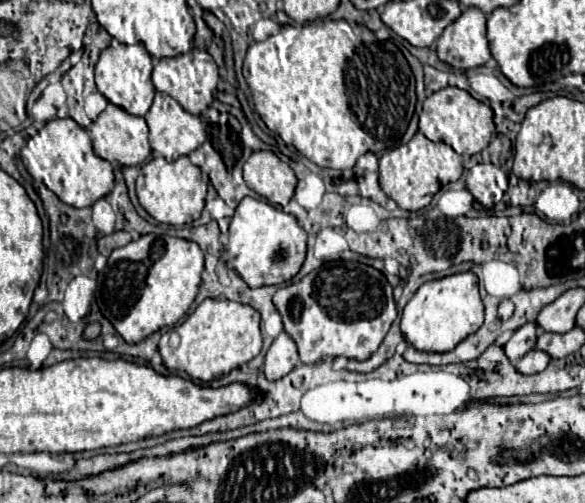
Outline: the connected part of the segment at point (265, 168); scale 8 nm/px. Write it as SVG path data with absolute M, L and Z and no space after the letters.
M255 151L243 165L243 179L269 203L285 207L295 193L297 177L273 151Z

